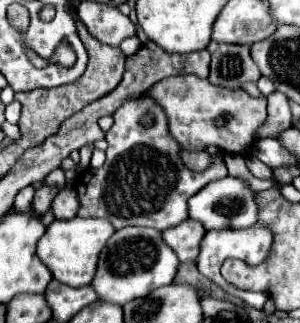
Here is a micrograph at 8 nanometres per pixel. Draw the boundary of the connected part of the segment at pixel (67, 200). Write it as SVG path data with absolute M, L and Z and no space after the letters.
M67 184L59 194L57 198L53 200L53 214L55 218L59 220L69 220L77 214L79 210L79 198L77 198L77 192L73 188L73 184Z

